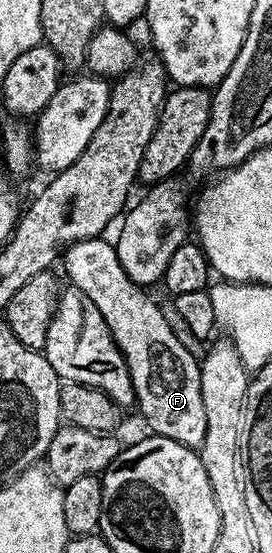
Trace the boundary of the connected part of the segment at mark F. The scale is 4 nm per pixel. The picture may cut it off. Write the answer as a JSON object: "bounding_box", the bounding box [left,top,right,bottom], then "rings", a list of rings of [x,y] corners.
{"bounding_box":[61,238,207,449],"rings":[[[93,238],[91,240],[76,241],[64,250],[61,264],[65,267],[65,273],[78,292],[84,293],[99,309],[107,323],[108,330],[116,341],[125,362],[128,365],[129,374],[132,377],[132,387],[136,408],[139,407],[146,423],[156,436],[175,439],[176,442],[195,449],[198,448],[203,436],[206,435],[207,417],[204,414],[202,379],[200,362],[191,357],[184,346],[178,342],[170,326],[161,314],[161,306],[153,301],[142,286],[135,284],[123,271],[119,263],[116,246],[106,238]]]}

